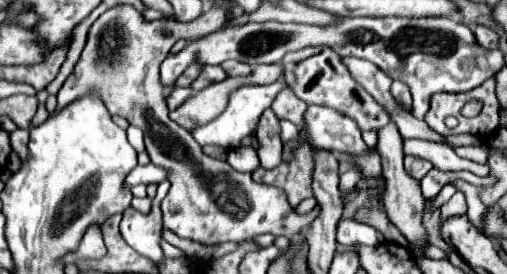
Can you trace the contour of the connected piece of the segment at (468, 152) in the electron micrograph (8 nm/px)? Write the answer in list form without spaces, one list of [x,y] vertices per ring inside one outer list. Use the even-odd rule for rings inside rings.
[[[483,143],[481,147],[453,147],[453,151],[459,157],[477,161],[477,163],[485,163],[487,161],[487,143]]]

